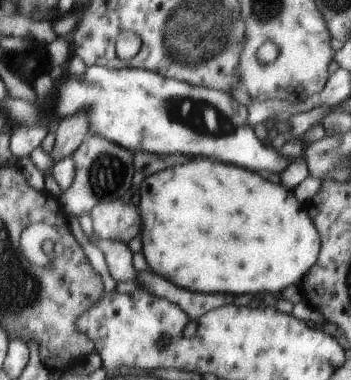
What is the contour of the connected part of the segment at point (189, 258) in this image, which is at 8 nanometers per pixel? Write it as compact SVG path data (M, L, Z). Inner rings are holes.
M208 158L192 160L142 182L142 253L152 272L164 279L178 282L178 286L194 292L208 294L280 294L284 288L300 285L304 274L313 269L320 254L321 239L306 210L298 204L296 196L264 180L260 174L248 172Z

